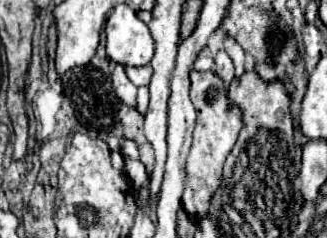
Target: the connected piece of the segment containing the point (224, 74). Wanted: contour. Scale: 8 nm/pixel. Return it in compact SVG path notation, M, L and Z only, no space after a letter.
M219 50L219 52L215 54L215 72L225 80L225 84L231 84L231 80L235 78L233 60L227 56L225 50Z

